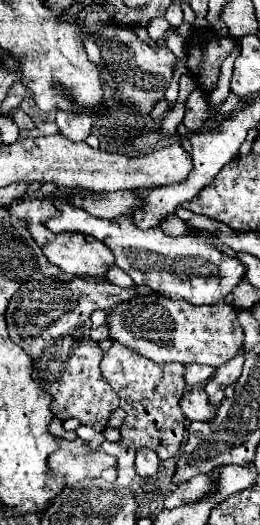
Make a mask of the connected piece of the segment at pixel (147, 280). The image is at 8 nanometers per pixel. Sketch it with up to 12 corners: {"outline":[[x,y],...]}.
{"outline":[[56,204],[52,232],[112,250],[136,284],[214,304],[244,276],[206,236],[170,238]]}

